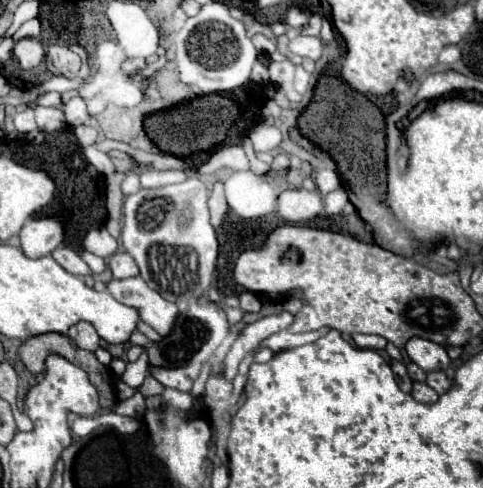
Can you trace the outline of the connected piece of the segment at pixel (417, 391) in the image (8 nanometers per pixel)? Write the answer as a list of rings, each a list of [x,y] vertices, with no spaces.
[[[413,383],[413,391],[411,395],[419,401],[419,403],[435,403],[439,399],[439,395],[427,387],[427,383]]]

